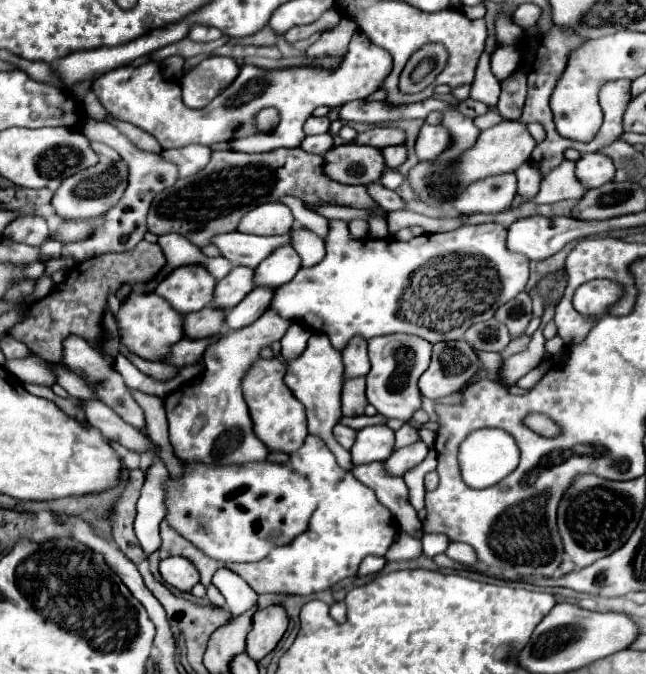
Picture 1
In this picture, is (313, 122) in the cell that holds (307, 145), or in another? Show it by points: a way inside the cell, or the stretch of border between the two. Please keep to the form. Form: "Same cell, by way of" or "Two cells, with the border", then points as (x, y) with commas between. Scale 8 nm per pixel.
Two cells, with the border (307, 136), (321, 135), (329, 132)

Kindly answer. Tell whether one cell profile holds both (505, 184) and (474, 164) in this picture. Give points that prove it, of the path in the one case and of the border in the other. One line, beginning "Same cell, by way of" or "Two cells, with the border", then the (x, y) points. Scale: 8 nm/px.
Two cells, with the border (450, 202), (459, 197), (476, 181), (500, 176), (501, 174), (516, 174)

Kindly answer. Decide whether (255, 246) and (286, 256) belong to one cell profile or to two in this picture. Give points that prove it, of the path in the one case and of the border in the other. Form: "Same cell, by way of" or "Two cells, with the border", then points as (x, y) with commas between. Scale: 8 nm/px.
Two cells, with the border (255, 270), (270, 253), (273, 253), (273, 250), (278, 249), (282, 245), (290, 244)

